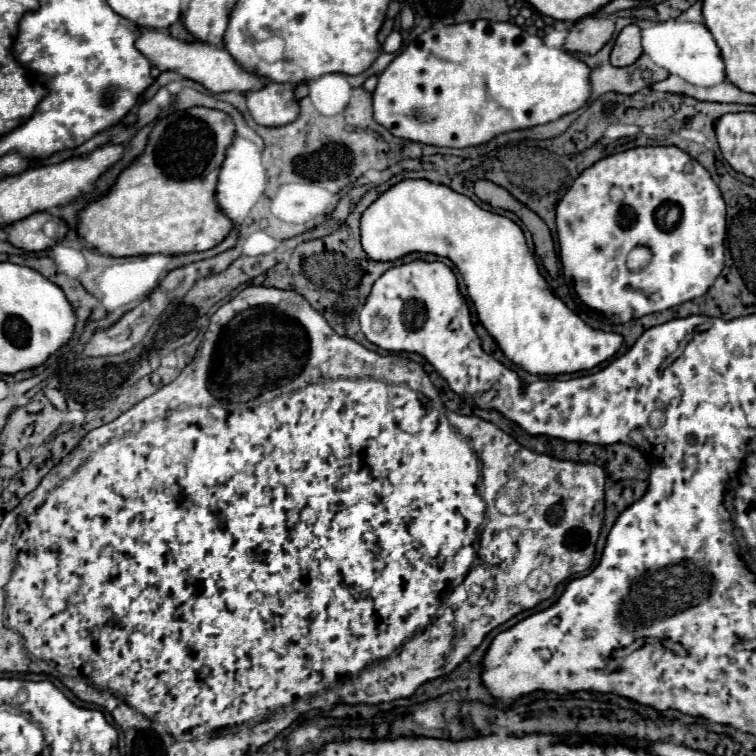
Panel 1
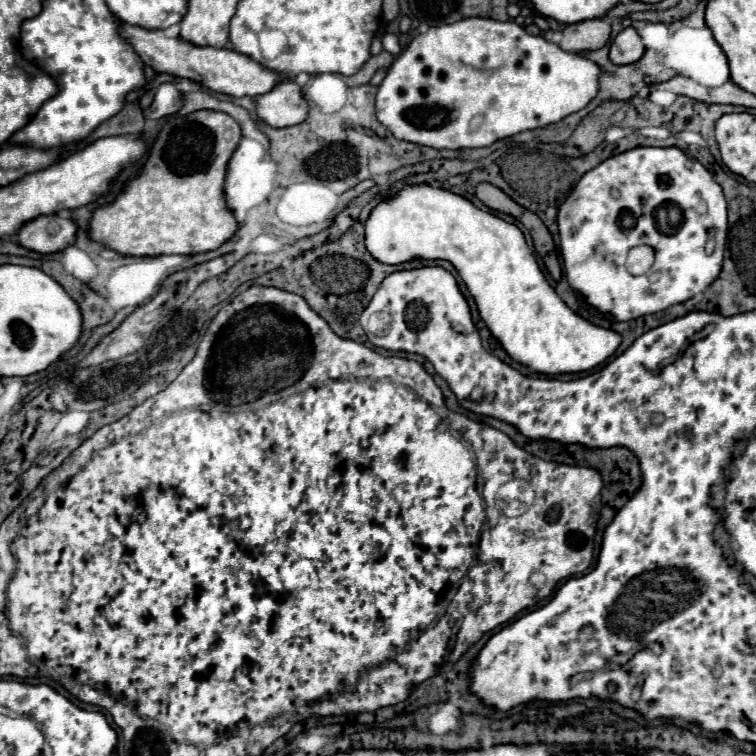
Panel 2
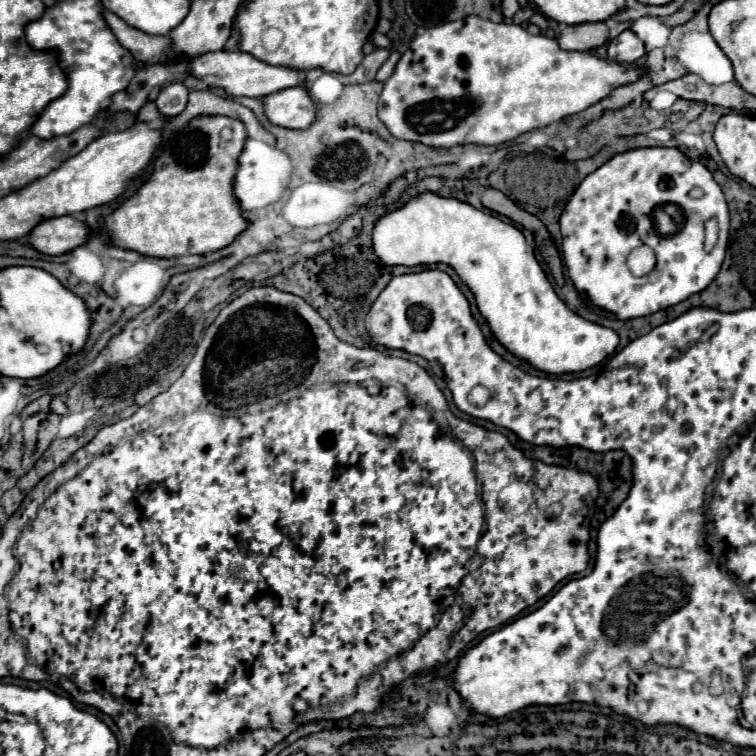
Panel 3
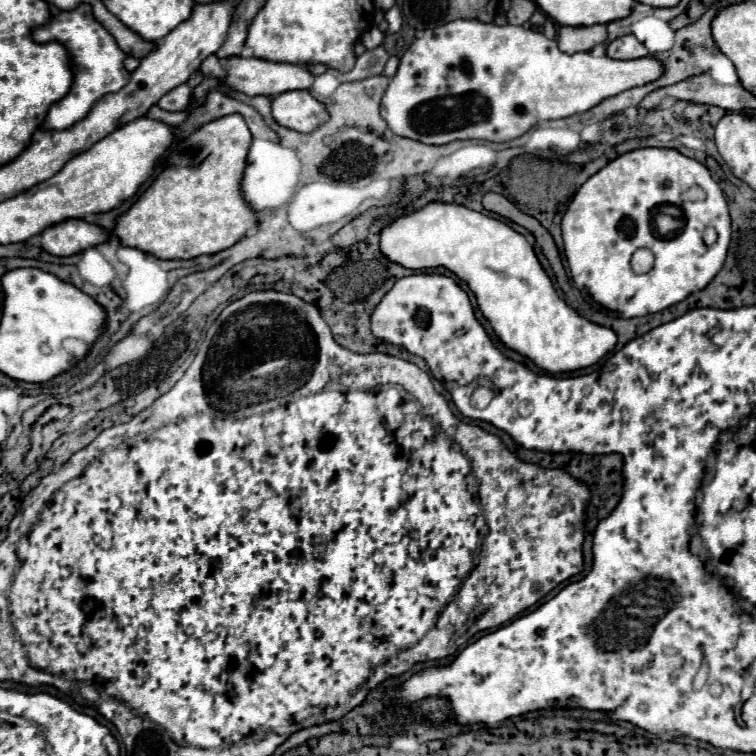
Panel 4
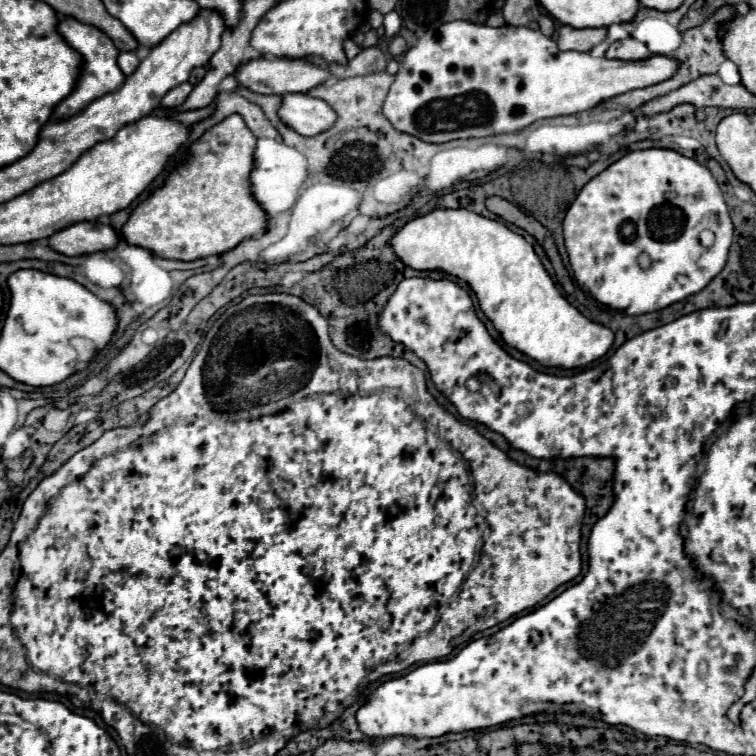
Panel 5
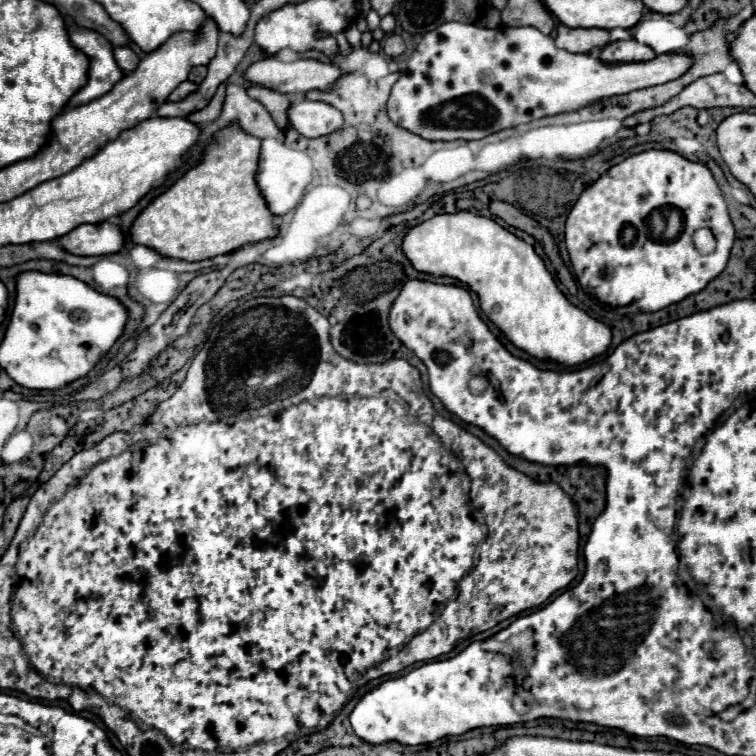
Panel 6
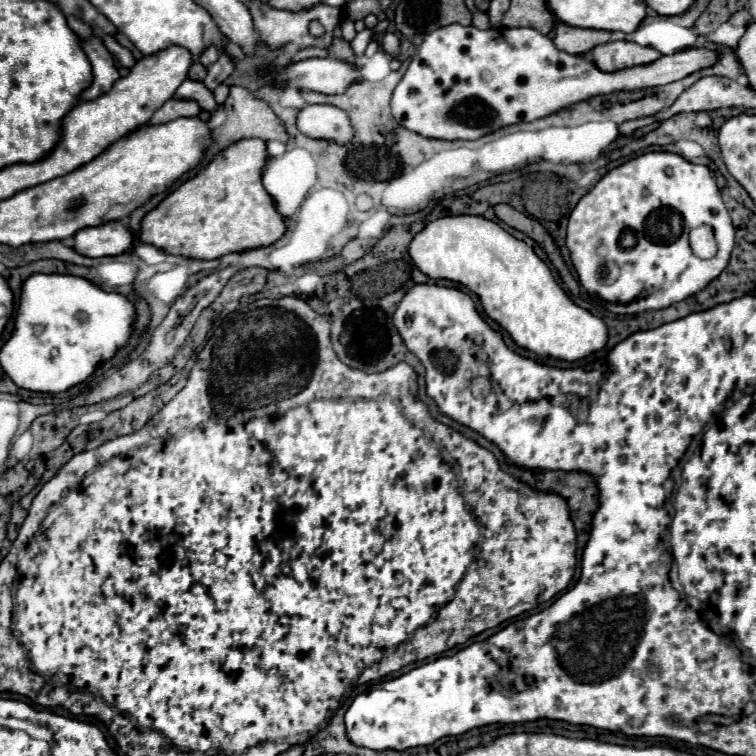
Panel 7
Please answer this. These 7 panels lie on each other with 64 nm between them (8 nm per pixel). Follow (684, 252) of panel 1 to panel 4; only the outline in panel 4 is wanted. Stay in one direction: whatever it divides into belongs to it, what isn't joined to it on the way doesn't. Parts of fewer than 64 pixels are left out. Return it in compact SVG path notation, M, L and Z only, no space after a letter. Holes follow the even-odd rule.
M638 148L614 158L580 186L580 190L568 204L566 214L562 216L564 254L576 288L588 290L594 302L602 304L612 312L618 312L622 318L636 318L660 312L672 304L682 302L686 296L706 288L725 262L731 234L726 198L720 186L710 176L708 168L670 148ZM694 186L704 192L702 200L688 200L688 194ZM656 214L668 214L680 224L670 232L662 232L662 228L658 228L654 222ZM706 226L714 226L718 232L718 240L714 246L706 246L702 242L702 232ZM642 246L650 248L656 254L656 264L648 274L634 274L630 268L630 256L636 248Z

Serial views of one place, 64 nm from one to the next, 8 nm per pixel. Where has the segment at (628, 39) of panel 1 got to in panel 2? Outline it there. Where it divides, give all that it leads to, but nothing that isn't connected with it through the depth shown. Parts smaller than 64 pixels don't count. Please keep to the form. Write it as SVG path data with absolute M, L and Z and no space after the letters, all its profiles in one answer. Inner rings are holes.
M634 26L624 28L610 46L610 60L612 64L634 64L644 54L644 44Z

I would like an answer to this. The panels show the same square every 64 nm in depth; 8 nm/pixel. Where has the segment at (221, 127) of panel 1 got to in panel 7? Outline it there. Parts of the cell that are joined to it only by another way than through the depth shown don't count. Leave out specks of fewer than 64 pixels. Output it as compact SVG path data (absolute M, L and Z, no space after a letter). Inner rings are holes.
M238 140L224 148L210 164L198 170L192 178L184 180L174 192L170 192L156 208L152 208L140 222L140 240L156 246L158 250L174 256L214 260L230 252L244 252L248 248L260 248L274 244L284 232L284 218L276 212L274 200L262 186L262 166L266 162L264 140Z

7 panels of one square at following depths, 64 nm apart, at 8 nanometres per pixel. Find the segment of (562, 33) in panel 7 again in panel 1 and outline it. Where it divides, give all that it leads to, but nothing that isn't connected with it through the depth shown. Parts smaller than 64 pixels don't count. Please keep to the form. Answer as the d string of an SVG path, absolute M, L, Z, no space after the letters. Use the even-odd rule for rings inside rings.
M582 18L568 30L564 50L596 54L612 38L614 28L614 20L610 18Z

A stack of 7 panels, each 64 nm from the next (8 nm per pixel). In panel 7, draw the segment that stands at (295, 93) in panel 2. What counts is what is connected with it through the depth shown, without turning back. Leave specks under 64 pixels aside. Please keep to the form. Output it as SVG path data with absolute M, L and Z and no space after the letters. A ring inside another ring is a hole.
M310 104L300 108L296 116L296 126L308 138L332 140L338 144L346 144L352 138L348 114L328 104Z

